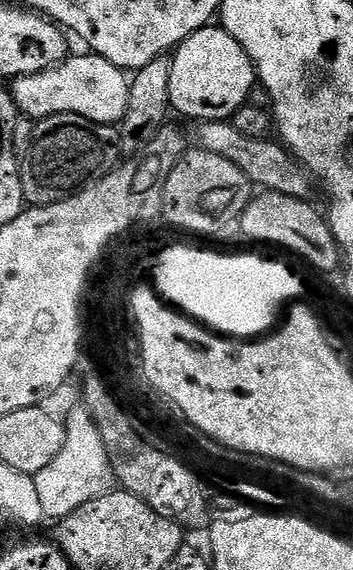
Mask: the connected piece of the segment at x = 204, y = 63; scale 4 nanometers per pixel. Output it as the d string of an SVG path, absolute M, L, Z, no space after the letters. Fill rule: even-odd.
M209 25L193 33L175 48L171 61L171 110L195 121L231 120L237 109L248 102L251 86L258 82L252 58L220 25Z

